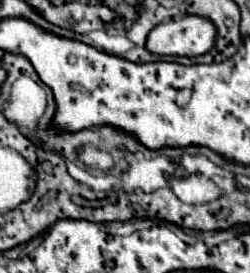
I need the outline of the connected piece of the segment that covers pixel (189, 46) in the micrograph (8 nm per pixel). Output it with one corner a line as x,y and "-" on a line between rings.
183,17
157,25
147,37
147,51
155,55
195,57
213,47
213,25
205,17

